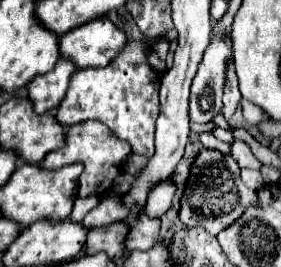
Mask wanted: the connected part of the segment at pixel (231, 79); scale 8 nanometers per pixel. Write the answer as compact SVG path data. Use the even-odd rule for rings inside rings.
M230 64L230 70L228 70L228 82L226 82L226 88L224 88L224 106L222 106L222 116L226 120L232 118L232 114L236 112L238 104L240 104L240 90L238 90L238 80L236 80L236 74L234 74L234 68Z

